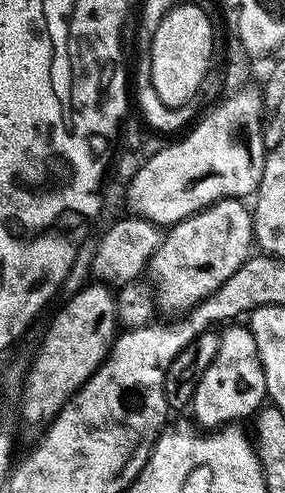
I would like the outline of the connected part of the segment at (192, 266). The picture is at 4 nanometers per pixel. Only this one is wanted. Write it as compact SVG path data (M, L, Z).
M238 198L217 200L215 204L209 204L207 208L201 208L199 212L184 217L165 233L162 245L158 247L152 261L152 272L154 268L158 275L156 295L163 309L171 308L171 313L178 314L193 308L206 300L217 288L224 286L224 282L228 282L228 278L232 278L232 274L236 274L236 270L240 270L240 266L244 266L244 262L250 259L255 247L254 218L251 209L242 204L245 203Z

